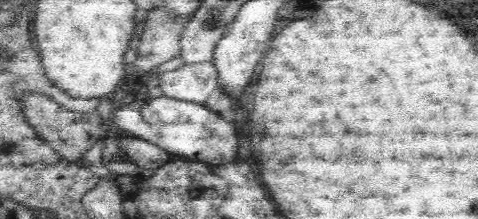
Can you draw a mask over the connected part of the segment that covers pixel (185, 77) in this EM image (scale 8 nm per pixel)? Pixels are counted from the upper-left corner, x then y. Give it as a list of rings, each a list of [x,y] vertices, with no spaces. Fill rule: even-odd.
[[[212,61],[193,64],[185,63],[176,70],[169,70],[169,72],[158,75],[154,81],[154,85],[156,88],[155,91],[167,98],[202,104],[216,88],[216,68],[213,66]]]

